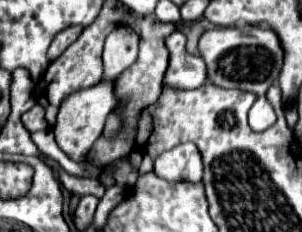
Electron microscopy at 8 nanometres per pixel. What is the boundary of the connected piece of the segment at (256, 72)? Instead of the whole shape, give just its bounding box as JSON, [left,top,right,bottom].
[199,25,285,97]

